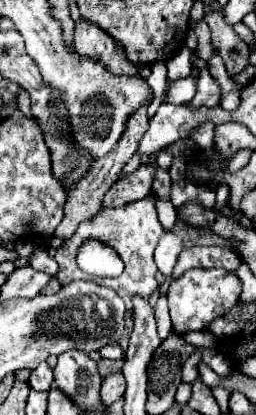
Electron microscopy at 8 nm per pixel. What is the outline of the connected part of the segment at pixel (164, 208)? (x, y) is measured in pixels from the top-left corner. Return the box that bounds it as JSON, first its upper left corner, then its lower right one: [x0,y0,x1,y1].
[156,195,176,231]

